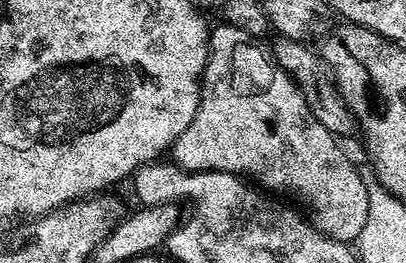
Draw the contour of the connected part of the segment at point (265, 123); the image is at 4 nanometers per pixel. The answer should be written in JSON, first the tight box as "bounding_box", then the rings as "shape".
{"bounding_box":[172,22,367,241],"shape":[[[224,22],[218,25],[209,33],[209,60],[205,64],[205,75],[201,77],[201,101],[197,113],[191,118],[191,126],[187,126],[174,142],[172,159],[187,172],[235,172],[270,193],[294,196],[289,198],[304,209],[320,232],[336,240],[356,241],[367,223],[367,180],[337,145],[340,144],[338,137],[329,133],[327,126],[311,114],[311,106],[307,106],[297,83],[280,68],[266,45],[264,48],[261,45],[264,43],[247,34],[245,28]]]}

